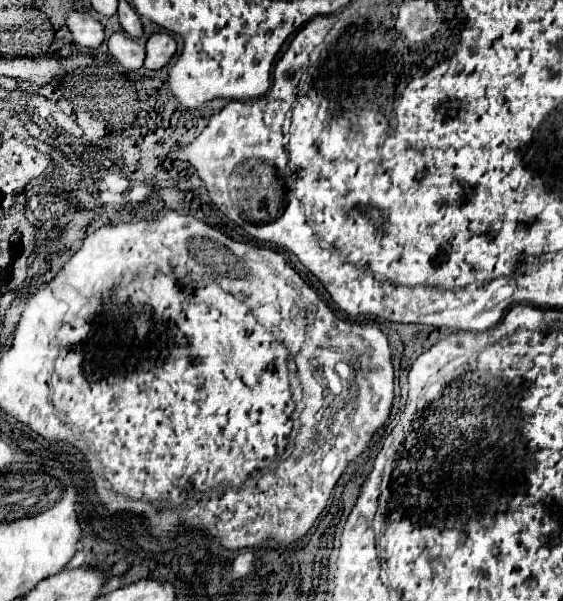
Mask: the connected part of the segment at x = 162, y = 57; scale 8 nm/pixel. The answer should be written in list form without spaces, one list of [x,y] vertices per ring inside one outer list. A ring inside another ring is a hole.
[[[151,33],[145,43],[145,69],[161,69],[177,51],[177,43],[169,33]]]

